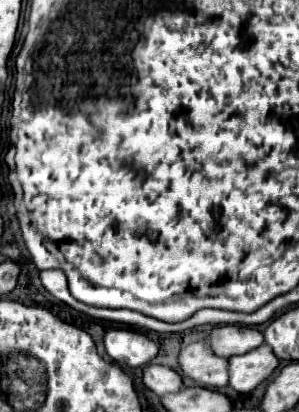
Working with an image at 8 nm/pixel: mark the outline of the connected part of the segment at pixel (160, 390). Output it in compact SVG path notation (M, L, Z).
M150 364L144 368L144 376L142 382L148 390L152 390L158 396L176 392L182 388L182 378L180 374L176 374L172 368L168 366L158 366L158 364Z

